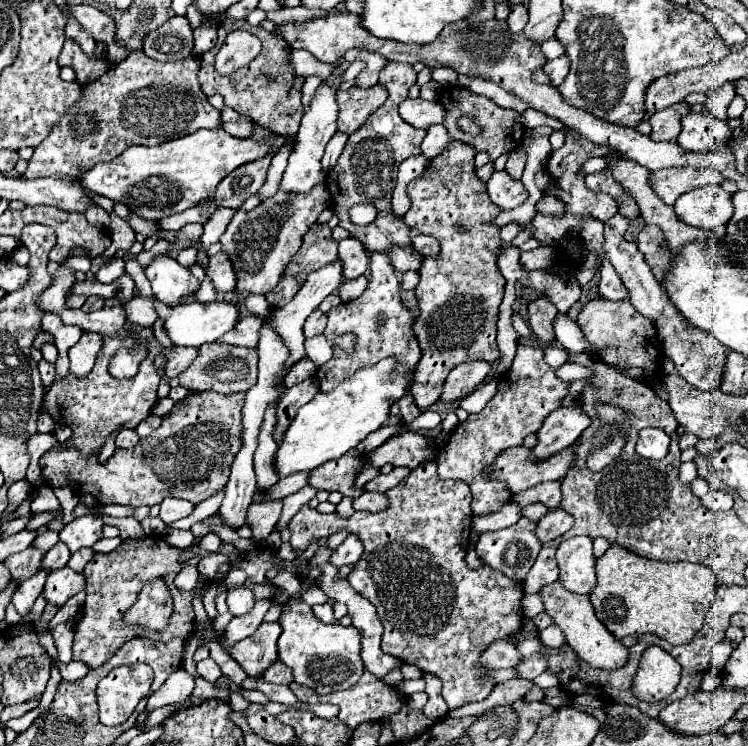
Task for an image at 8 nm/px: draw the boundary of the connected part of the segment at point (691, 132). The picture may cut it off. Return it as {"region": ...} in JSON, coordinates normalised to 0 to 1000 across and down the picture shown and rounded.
{"region":[[[922,151],[912,160],[912,178],[906,181],[906,194],[917,202],[941,205],[952,197],[971,194],[979,176],[976,170],[949,151]]]}

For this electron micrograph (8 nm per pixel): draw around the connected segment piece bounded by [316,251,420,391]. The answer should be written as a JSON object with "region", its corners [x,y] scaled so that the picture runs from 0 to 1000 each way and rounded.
{"region":[[[503,336],[495,342],[495,377],[489,390],[465,406],[455,406],[452,412],[439,417],[439,436],[433,441],[436,454],[447,457],[452,449],[468,444],[479,452],[479,465],[476,473],[471,479],[460,476],[455,468],[447,465],[447,476],[439,487],[428,489],[422,497],[422,508],[428,513],[430,524],[444,524],[447,519],[452,519],[460,508],[468,508],[479,495],[495,492],[500,487],[505,487],[505,481],[516,481],[524,479],[532,487],[540,487],[543,497],[551,497],[561,481],[561,465],[553,457],[553,446],[551,446],[551,433],[553,433],[553,422],[540,414],[537,403],[535,403],[535,379],[529,371],[529,363],[519,347],[519,339]]]}

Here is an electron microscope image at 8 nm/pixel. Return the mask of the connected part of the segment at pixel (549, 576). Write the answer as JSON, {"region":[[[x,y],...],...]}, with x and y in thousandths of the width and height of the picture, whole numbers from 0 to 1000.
{"region":[[[746,720],[741,725],[725,728],[725,739],[722,739],[714,760],[709,763],[709,768],[701,776],[701,792],[703,795],[719,795],[727,784],[741,782],[746,776],[747,761],[742,744],[749,725],[751,723]]]}

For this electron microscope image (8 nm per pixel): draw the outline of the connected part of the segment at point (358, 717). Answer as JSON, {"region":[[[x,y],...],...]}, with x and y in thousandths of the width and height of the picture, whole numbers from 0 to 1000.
{"region":[[[487,899],[484,910],[476,918],[471,918],[468,924],[449,926],[449,929],[441,929],[441,932],[425,932],[422,926],[417,926],[417,924],[412,924],[406,918],[398,918],[396,913],[390,913],[385,921],[406,942],[447,942],[447,945],[452,945],[455,948],[452,964],[460,972],[465,972],[468,977],[476,977],[487,966],[508,966],[508,964],[513,964],[519,958],[527,958],[529,953],[535,953],[535,945],[537,945],[535,937],[532,937],[532,932],[529,932],[529,926],[524,921],[519,921],[513,913],[503,910],[495,899]]]}

